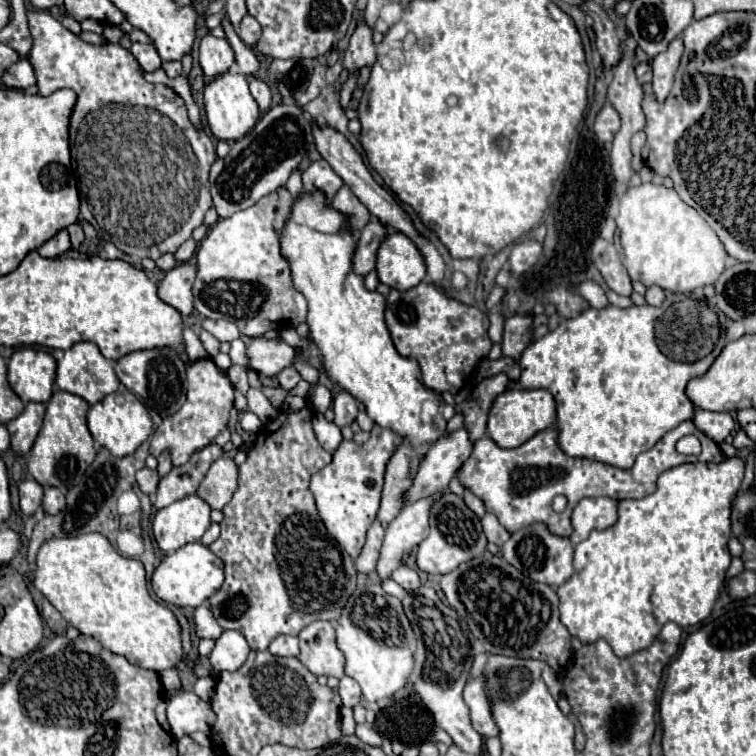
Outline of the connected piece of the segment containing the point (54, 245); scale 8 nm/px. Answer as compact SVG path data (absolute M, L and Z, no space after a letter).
M62 229L58 235L54 235L50 241L46 241L46 243L38 249L38 253L40 253L42 257L58 257L58 255L62 255L62 253L68 251L68 249L70 249L70 237L68 237L68 231Z

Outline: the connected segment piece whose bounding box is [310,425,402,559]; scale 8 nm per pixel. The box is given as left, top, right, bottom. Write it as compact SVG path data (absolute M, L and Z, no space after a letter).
M374 425L366 443L358 445L354 441L342 441L336 453L332 455L332 463L312 475L310 491L314 493L318 515L326 525L328 533L352 559L358 557L366 539L366 529L378 513L384 483L384 467L400 443L402 439L396 433Z

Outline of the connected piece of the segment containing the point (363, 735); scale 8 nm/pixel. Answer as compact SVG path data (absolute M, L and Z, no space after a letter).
M358 725L358 727L356 727L356 735L358 735L364 743L368 743L368 745L382 747L382 737L380 737L376 731L366 729L366 725Z

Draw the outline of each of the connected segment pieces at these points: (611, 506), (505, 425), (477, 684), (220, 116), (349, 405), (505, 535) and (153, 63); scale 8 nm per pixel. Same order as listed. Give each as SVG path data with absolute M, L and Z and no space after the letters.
M584 497L572 513L574 533L570 541L576 545L584 541L594 529L608 529L618 521L618 501L610 497Z
M508 389L502 395L496 397L494 405L490 407L488 427L486 435L504 449L512 449L528 441L534 433L552 427L556 421L556 405L548 391L536 389L536 391L524 391L524 389Z
M484 677L468 679L464 687L464 701L470 707L470 721L474 725L474 731L484 739L498 735L498 727L490 715L490 701L484 693Z
M228 71L214 81L210 81L204 89L204 109L206 109L206 121L212 131L212 135L220 141L238 141L242 139L258 121L260 111L254 101L254 97L248 91L248 79L240 73Z
M342 391L340 395L334 397L334 403L332 403L332 409L334 409L334 423L338 427L350 427L356 419L356 413L358 413L358 405L356 401L346 393Z
M486 513L480 521L482 521L482 529L486 533L486 539L490 543L496 543L498 547L502 547L510 539L510 533L500 525L498 517L494 517L492 513Z
M134 43L130 51L132 51L132 55L138 59L138 63L142 65L142 69L144 69L144 71L152 73L152 71L160 69L160 65L162 65L162 59L158 57L158 51L156 51L156 47L154 47L154 45Z

